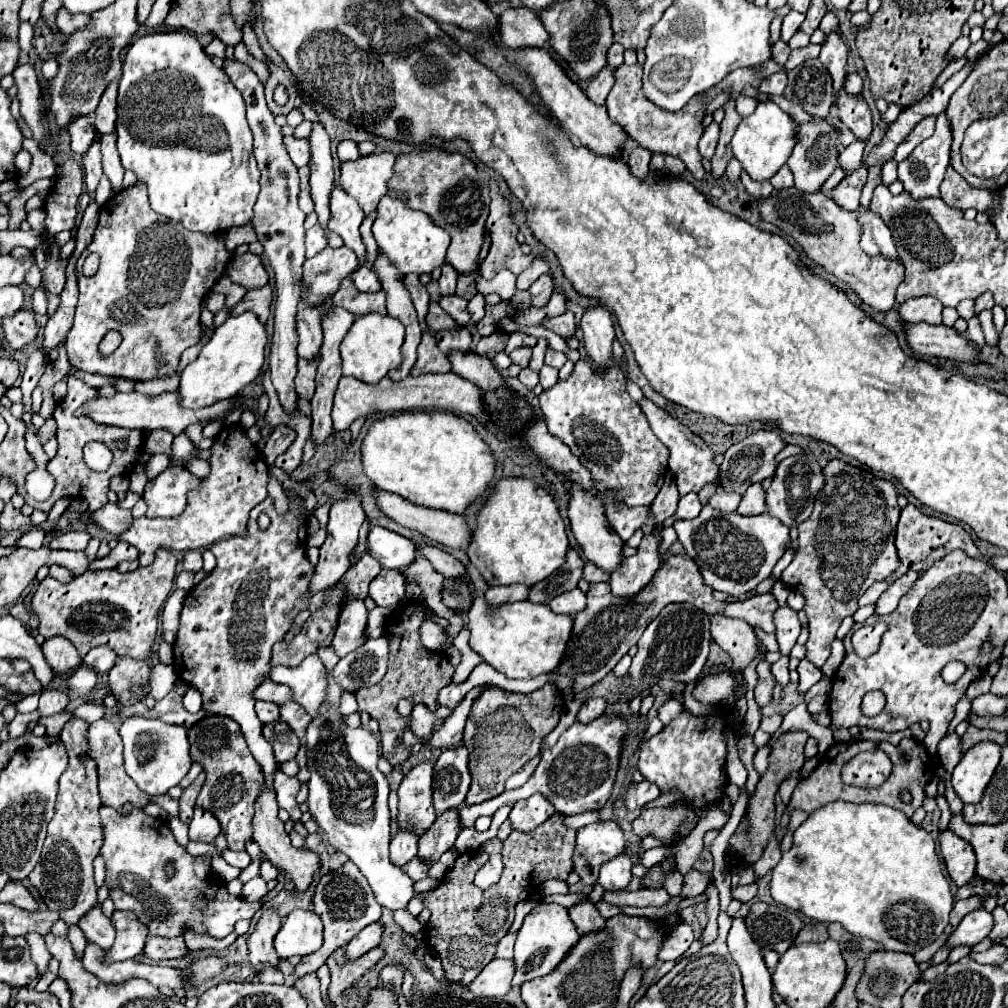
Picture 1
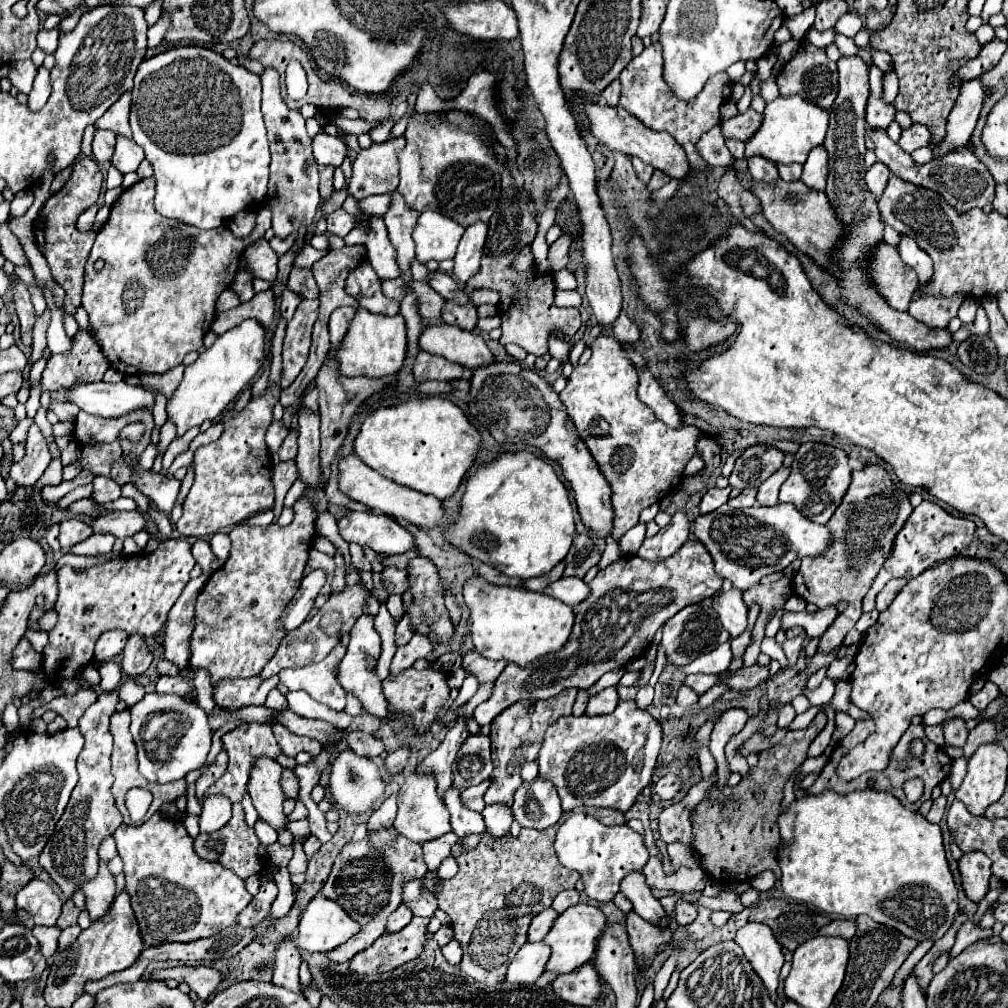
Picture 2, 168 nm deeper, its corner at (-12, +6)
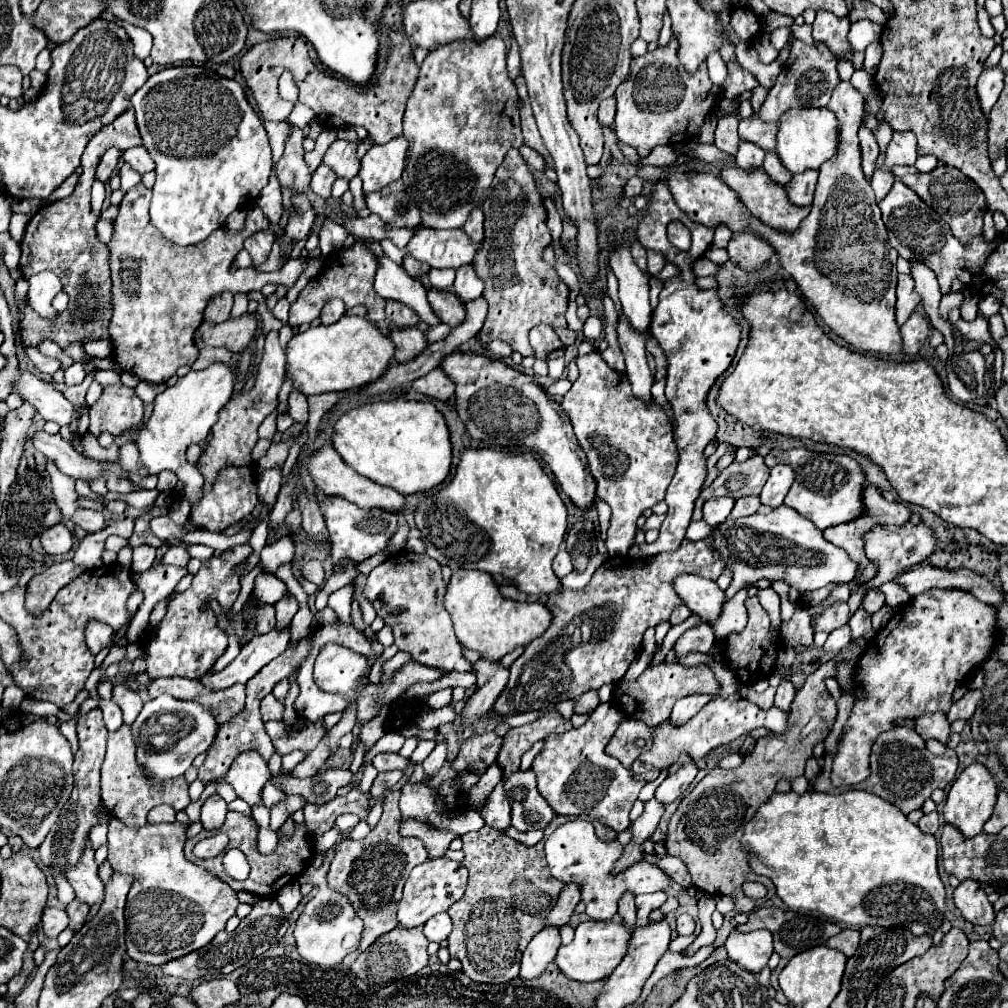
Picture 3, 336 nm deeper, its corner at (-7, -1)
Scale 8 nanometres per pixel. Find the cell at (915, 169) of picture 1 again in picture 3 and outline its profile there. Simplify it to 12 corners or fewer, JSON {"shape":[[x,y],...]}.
{"shape":[[985,69],[975,91],[983,113],[989,113],[1003,89],[1003,71]]}

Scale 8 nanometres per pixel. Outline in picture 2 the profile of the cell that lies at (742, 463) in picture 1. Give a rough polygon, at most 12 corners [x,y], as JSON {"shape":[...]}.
{"shape":[[750,446],[730,474],[732,488],[758,488],[784,452]]}

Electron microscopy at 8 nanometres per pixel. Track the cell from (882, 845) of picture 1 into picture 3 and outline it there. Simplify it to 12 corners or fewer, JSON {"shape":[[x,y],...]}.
{"shape":[[867,791],[775,793],[749,865],[789,909],[933,935],[937,841]]}

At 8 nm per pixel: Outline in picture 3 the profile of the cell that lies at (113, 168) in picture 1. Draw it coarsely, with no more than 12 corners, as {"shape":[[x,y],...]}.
{"shape":[[143,147],[123,151],[121,161],[141,175],[155,169]]}

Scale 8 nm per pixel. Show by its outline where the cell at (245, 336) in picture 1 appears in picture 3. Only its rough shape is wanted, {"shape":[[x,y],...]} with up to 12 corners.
{"shape":[[233,361],[189,371],[155,397],[133,439],[151,475],[179,475],[187,501],[203,477],[185,449],[233,397]]}

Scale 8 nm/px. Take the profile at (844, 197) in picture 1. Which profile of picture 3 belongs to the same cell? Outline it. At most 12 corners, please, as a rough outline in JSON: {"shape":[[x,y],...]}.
{"shape":[[877,169],[871,187],[877,201],[889,193],[895,177],[891,171]]}

